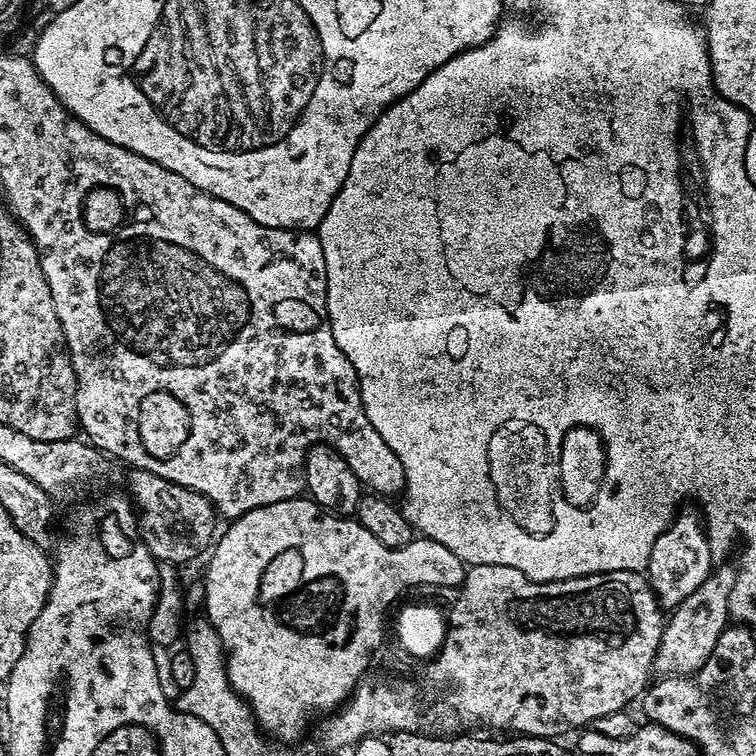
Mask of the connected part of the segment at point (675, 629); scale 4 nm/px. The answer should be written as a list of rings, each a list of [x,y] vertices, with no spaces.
[[[717,567],[706,578],[706,582],[702,582],[702,586],[698,586],[698,590],[694,590],[694,594],[690,594],[690,598],[686,598],[686,602],[682,602],[679,608],[667,617],[652,663],[653,673],[657,677],[691,676],[708,661],[718,638],[730,624],[728,603],[732,597],[732,588],[736,585],[736,574],[735,567]]]

